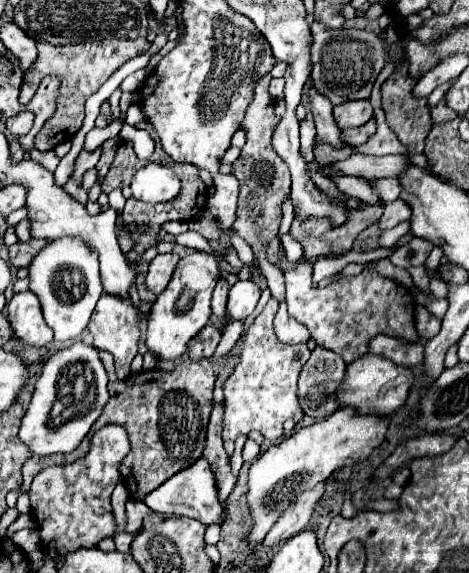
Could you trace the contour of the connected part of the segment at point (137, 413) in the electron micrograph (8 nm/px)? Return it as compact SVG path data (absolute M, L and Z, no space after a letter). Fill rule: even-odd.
M103 351L99 353L105 365L105 371L109 375L109 393L111 393L111 399L105 411L101 413L101 419L93 423L91 433L81 441L81 445L73 453L55 453L45 457L33 455L23 465L23 485L19 493L27 493L33 477L45 467L65 465L85 457L85 451L89 447L93 433L111 423L121 425L129 435L131 451L121 461L121 479L127 485L131 499L143 499L149 491L157 489L177 471L191 467L203 455L207 423L213 409L213 385L215 385L215 367L209 359L203 359L197 363L183 361L173 369L173 373L153 369L153 371L141 371L133 377L129 375L125 379L117 379L113 357Z

